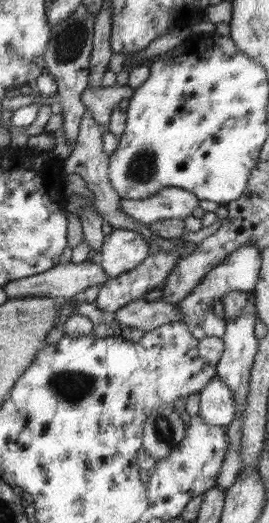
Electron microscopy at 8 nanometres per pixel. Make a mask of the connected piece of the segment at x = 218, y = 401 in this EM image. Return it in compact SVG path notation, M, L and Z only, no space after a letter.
M216 377L200 391L199 416L207 424L228 427L237 418L235 392Z

